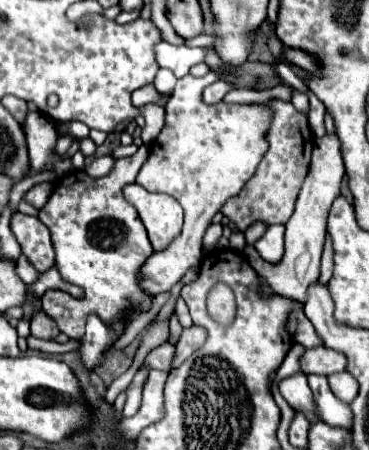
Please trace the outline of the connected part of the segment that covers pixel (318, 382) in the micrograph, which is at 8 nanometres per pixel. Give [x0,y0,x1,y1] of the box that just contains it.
[307,375,353,427]

